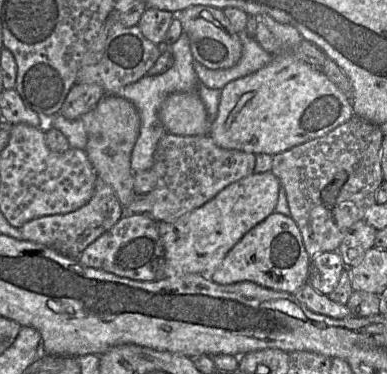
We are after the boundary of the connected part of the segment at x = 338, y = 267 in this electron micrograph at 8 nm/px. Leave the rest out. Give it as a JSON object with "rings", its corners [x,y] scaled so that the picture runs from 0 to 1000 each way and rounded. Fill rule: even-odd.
{"rings":[[[873,671],[829,674],[804,687],[793,757],[829,786],[855,783],[891,709]]]}

